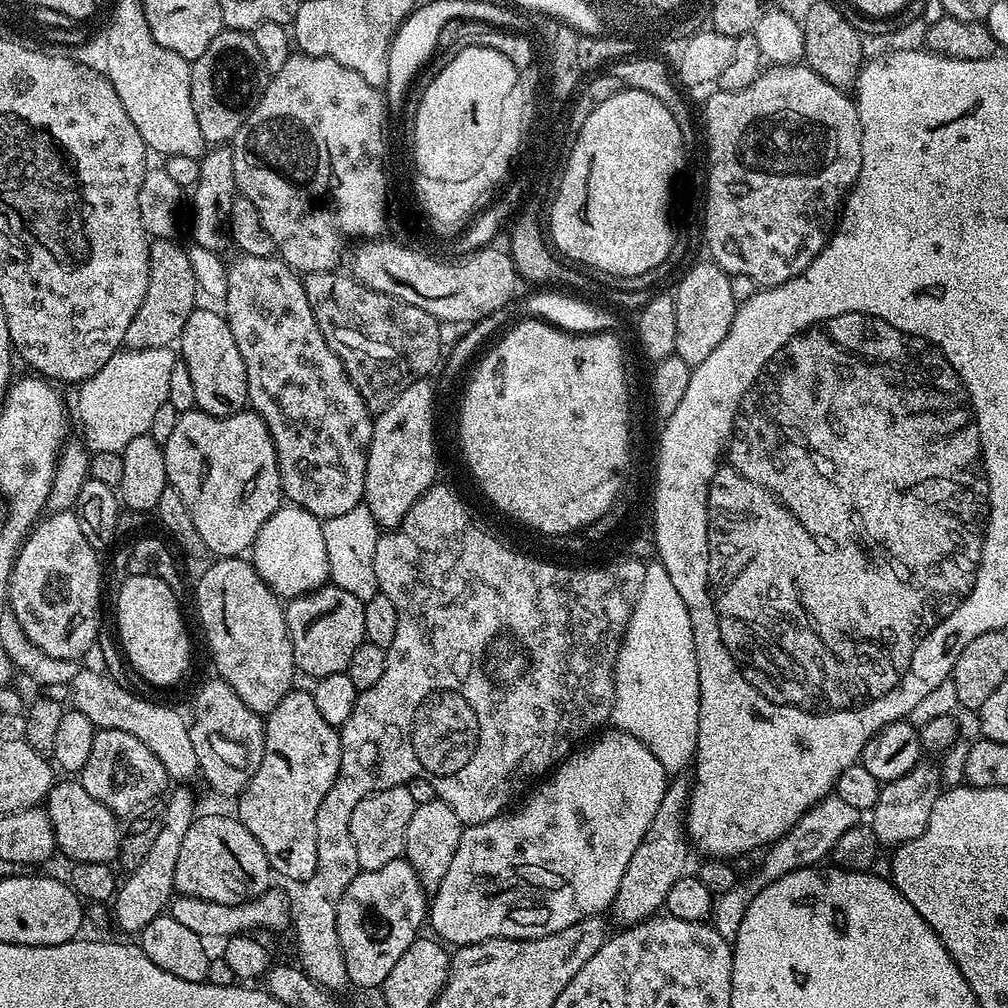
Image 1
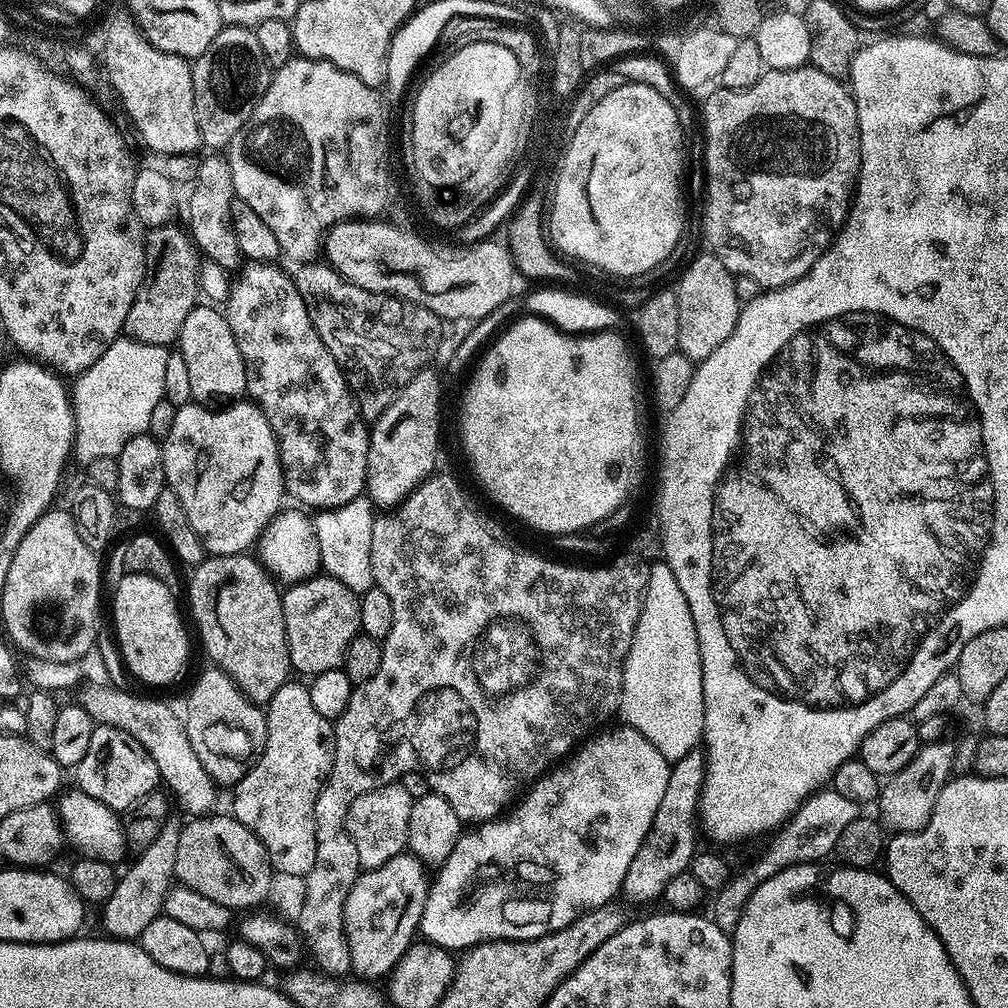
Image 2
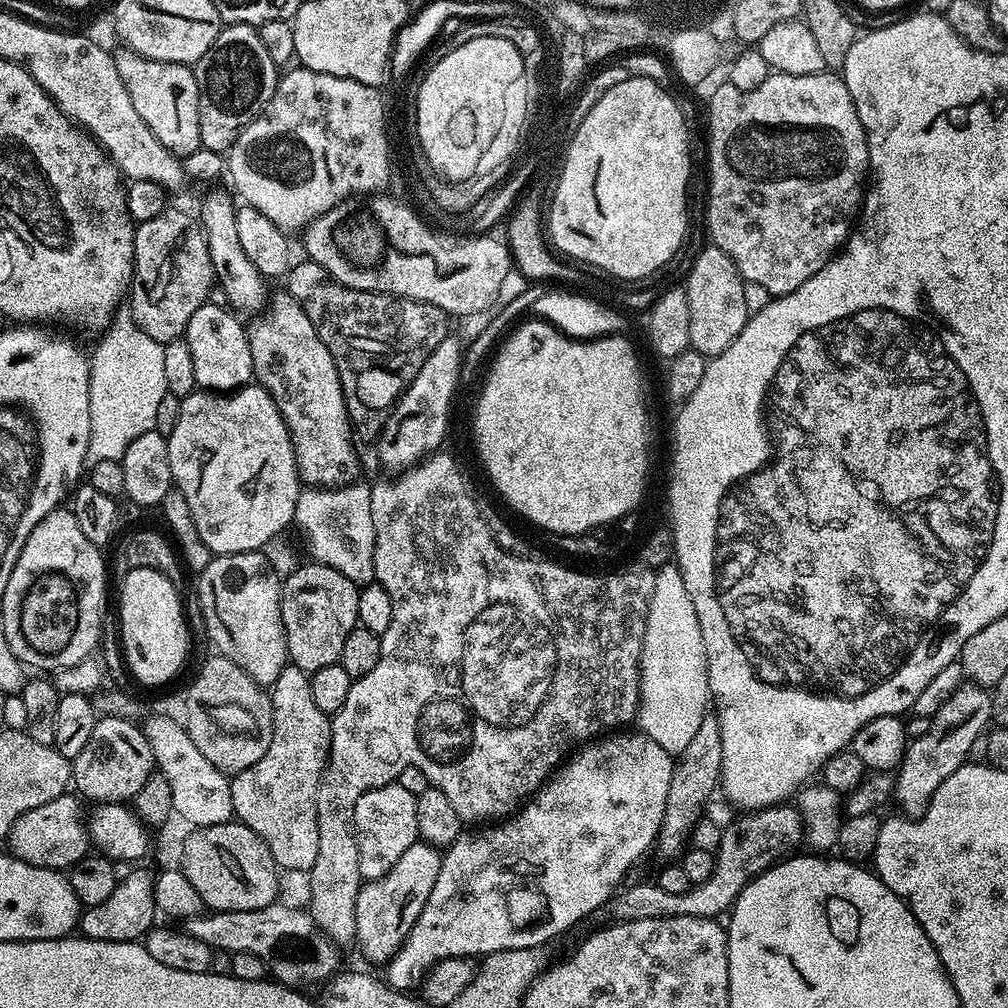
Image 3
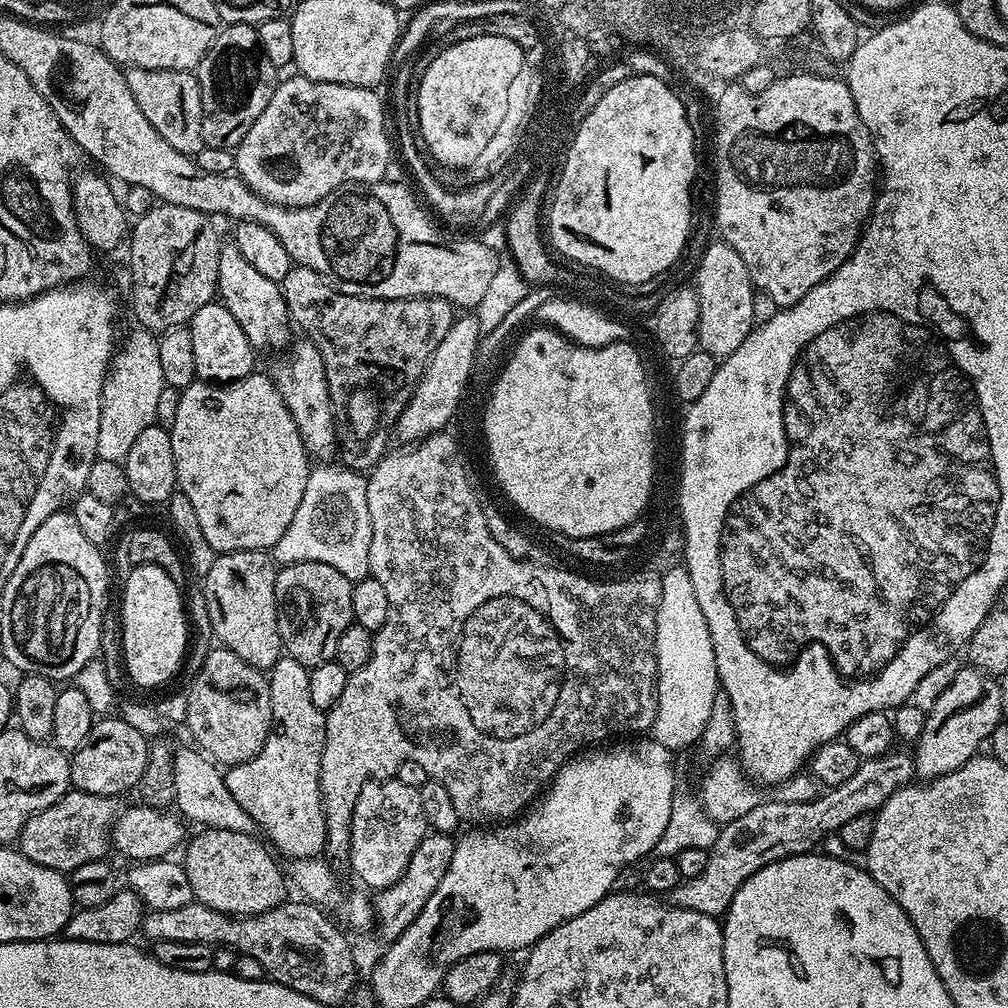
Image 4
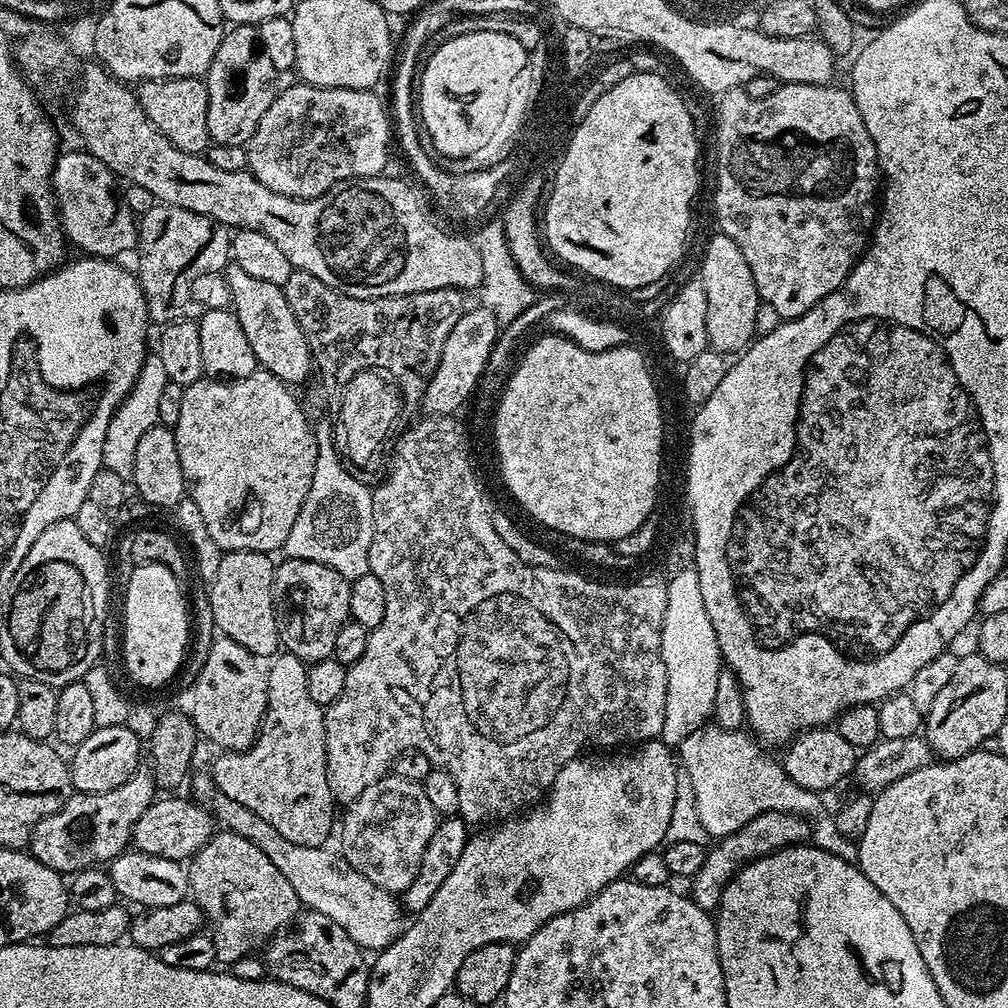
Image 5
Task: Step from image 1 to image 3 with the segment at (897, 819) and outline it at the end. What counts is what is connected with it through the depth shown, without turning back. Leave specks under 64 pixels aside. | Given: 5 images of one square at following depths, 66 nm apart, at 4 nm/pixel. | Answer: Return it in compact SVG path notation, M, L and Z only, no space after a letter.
M971 682L961 684L959 690L950 694L950 702L946 702L946 706L938 710L938 714L930 717L926 734L915 737L909 743L904 761L900 763L894 776L894 800L905 808L901 808L905 813L924 813L938 786L942 786L942 782L946 782L946 778L950 778L954 770L966 763L975 740L993 723L993 699L993 693L989 689Z

